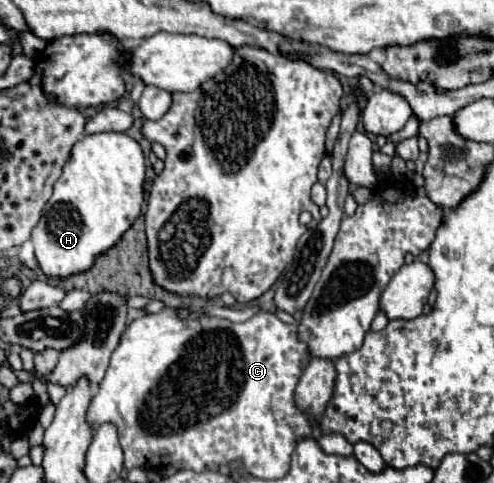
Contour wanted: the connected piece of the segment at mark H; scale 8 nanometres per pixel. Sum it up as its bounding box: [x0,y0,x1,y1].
[31,132,145,278]

